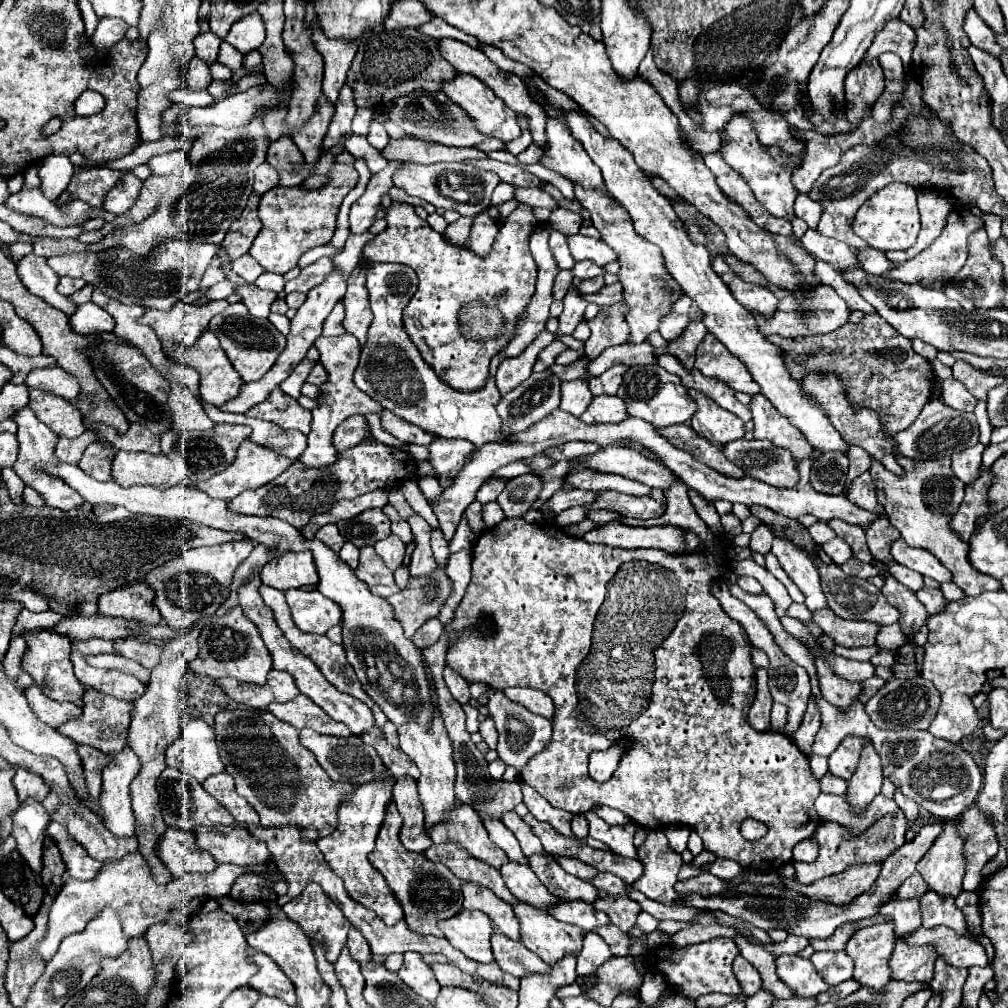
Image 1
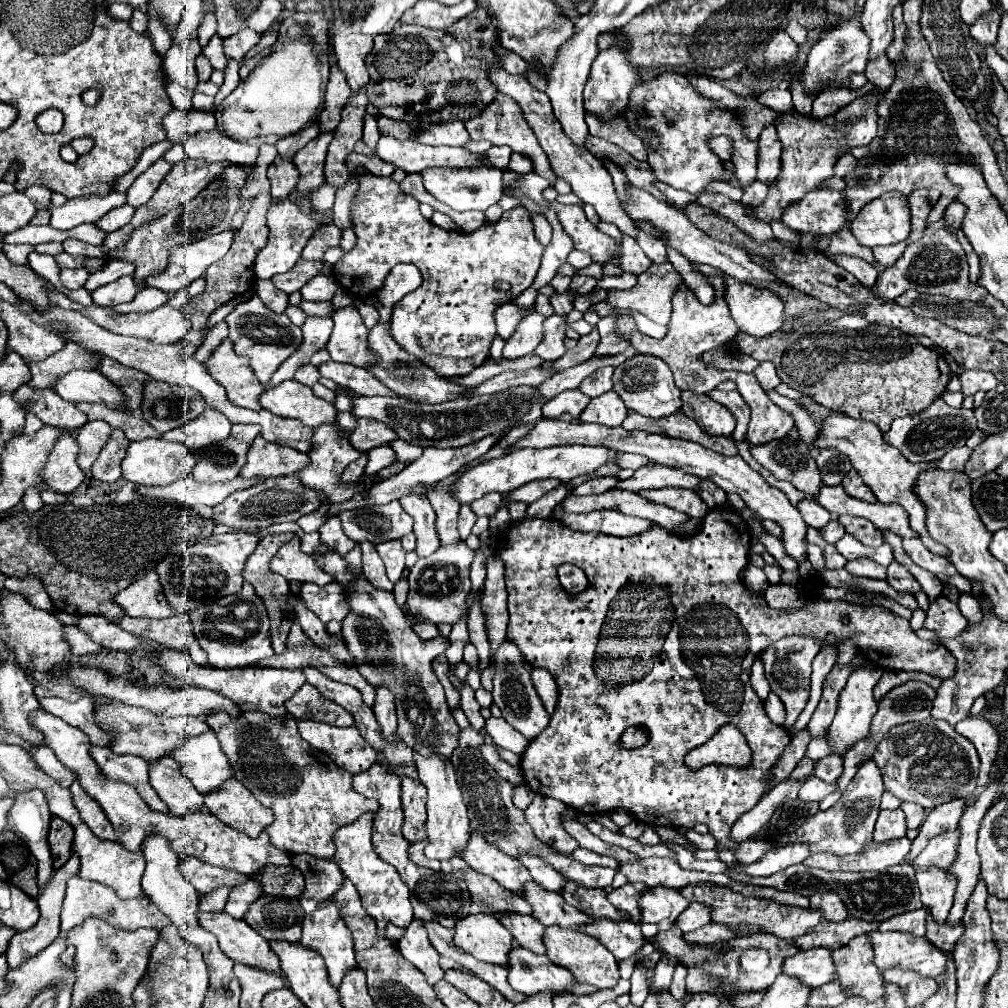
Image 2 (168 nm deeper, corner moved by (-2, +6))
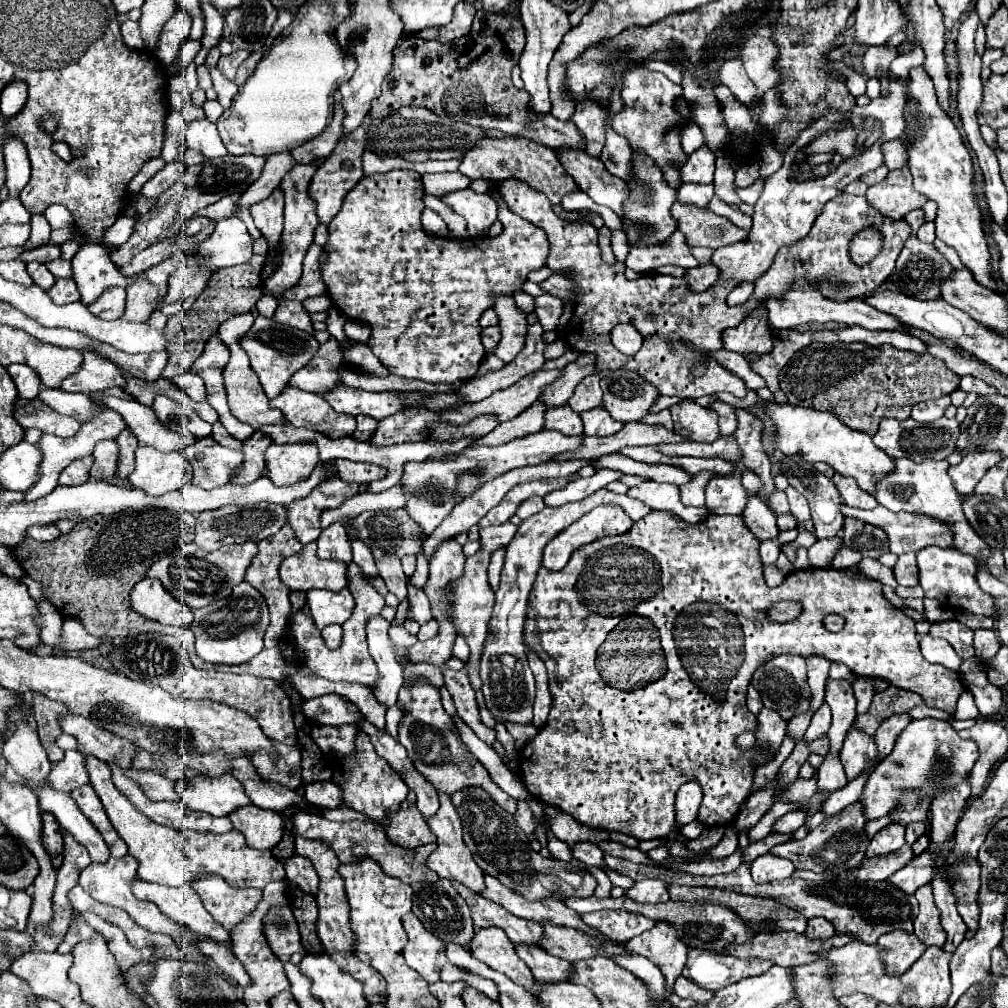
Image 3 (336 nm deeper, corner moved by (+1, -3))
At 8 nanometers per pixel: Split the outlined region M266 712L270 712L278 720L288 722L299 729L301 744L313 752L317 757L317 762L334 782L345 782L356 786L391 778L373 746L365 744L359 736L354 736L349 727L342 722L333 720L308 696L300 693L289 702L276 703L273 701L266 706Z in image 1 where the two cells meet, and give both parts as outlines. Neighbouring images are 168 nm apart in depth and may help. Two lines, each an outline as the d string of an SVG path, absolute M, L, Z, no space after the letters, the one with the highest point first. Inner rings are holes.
M301 693L289 702L276 703L273 701L266 706L266 712L270 712L278 720L288 722L299 731L303 728L311 728L319 734L340 736L340 738L354 736L349 727L333 720L313 700Z
M303 728L300 731L300 742L309 751L313 752L317 757L317 762L334 782L345 782L356 786L391 778L375 748L365 744L359 736L340 738L340 736L319 734L311 728Z

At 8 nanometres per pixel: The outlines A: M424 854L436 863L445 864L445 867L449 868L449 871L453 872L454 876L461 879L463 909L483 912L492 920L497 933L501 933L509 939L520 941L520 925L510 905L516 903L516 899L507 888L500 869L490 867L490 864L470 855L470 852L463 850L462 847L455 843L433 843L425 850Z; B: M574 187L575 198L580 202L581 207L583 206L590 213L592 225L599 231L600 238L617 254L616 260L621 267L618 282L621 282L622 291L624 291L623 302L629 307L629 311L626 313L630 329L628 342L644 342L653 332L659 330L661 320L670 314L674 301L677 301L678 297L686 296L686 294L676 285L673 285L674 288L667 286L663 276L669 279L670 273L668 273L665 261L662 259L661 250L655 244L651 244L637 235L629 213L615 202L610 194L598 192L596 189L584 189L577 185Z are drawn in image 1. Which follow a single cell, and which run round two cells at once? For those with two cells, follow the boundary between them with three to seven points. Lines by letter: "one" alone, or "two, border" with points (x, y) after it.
A: two, border (461, 881), (465, 880), (476, 883), (479, 886), (485, 886), (509, 904)
B: one

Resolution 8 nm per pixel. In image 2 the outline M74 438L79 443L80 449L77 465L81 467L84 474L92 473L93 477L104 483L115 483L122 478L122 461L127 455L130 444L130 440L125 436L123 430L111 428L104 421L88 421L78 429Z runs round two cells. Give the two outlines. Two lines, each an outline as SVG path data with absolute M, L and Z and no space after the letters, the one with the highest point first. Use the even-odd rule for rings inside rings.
M88 421L78 429L77 435L74 435L80 449L77 465L84 474L90 473L92 464L98 458L101 449L107 445L113 429L104 421Z
M113 429L107 445L101 449L98 458L92 464L90 473L97 480L107 483L115 483L122 478L122 461L127 455L130 444L123 430Z

